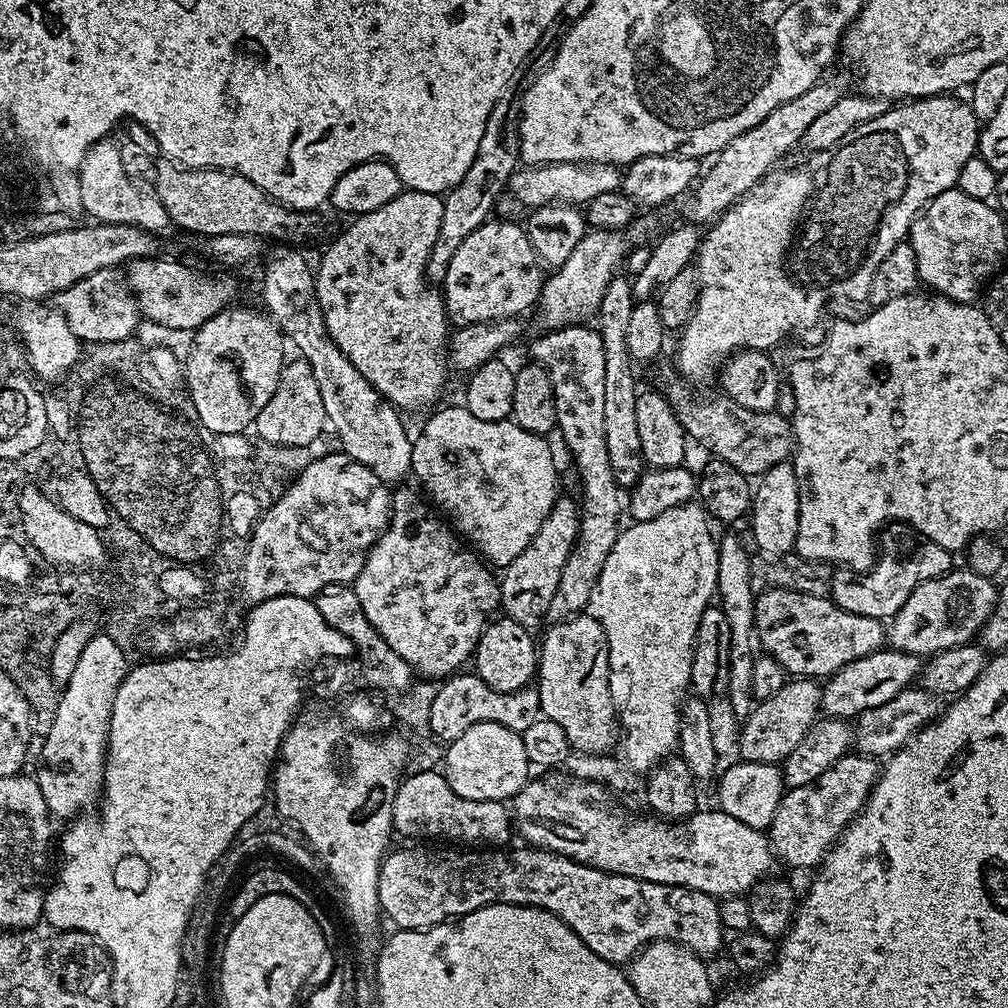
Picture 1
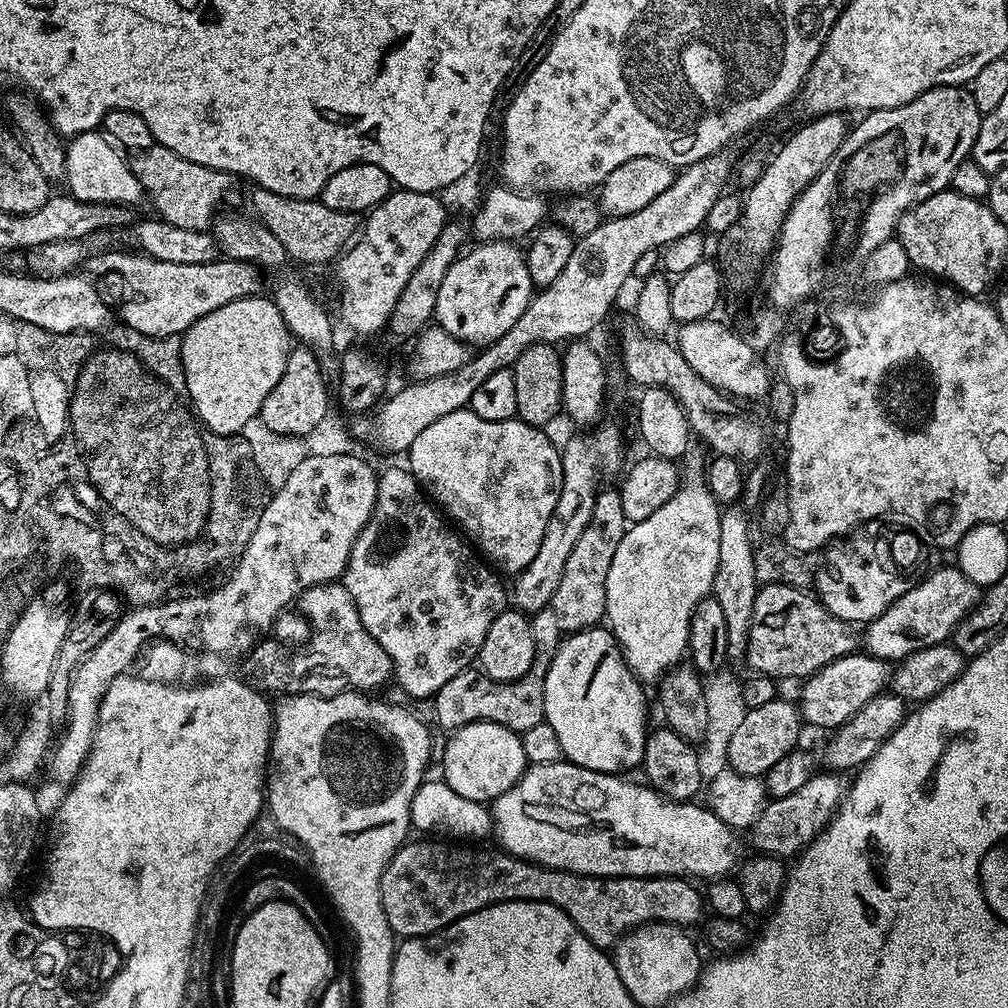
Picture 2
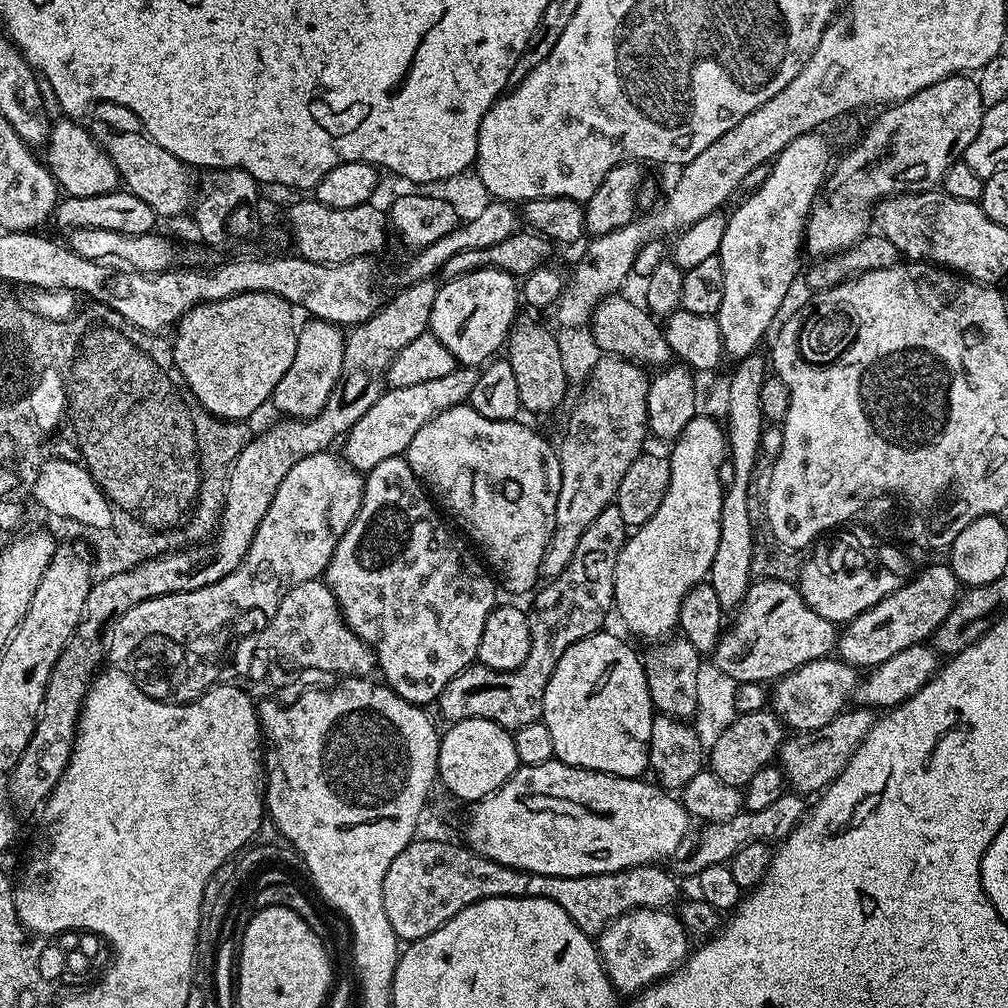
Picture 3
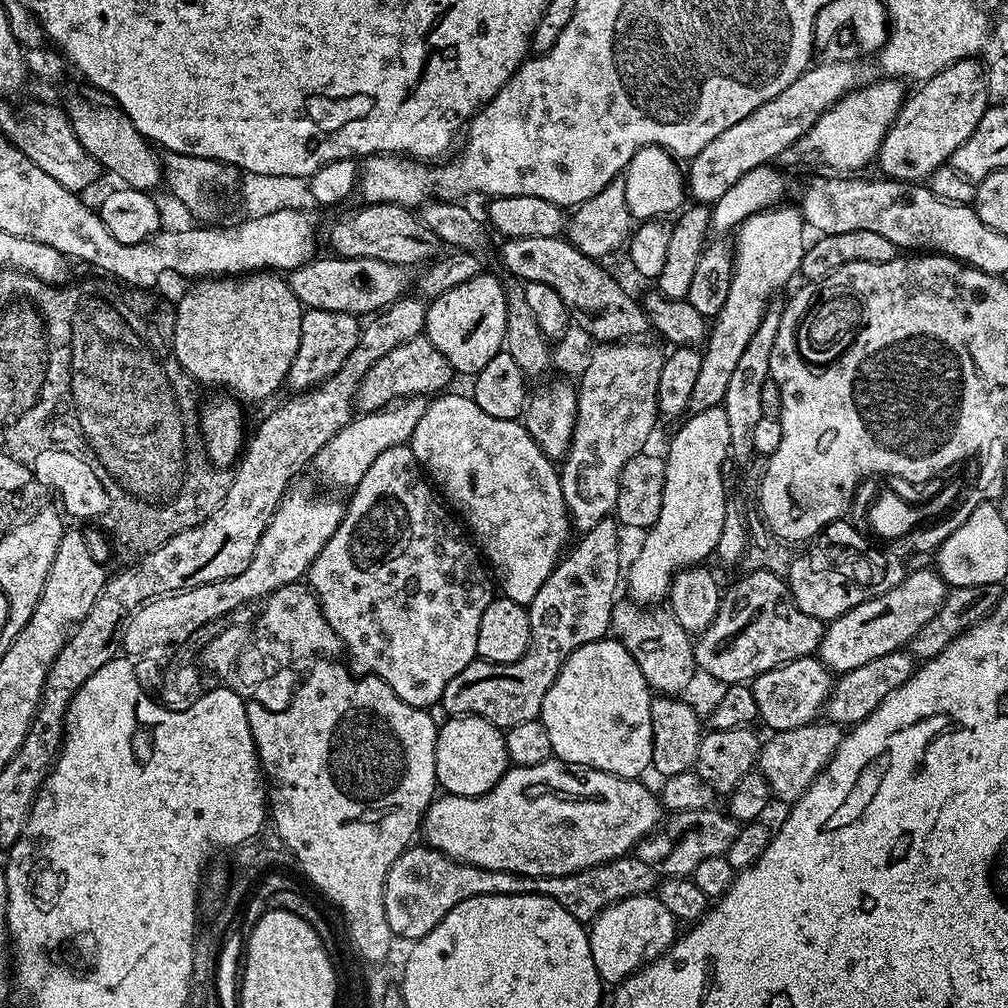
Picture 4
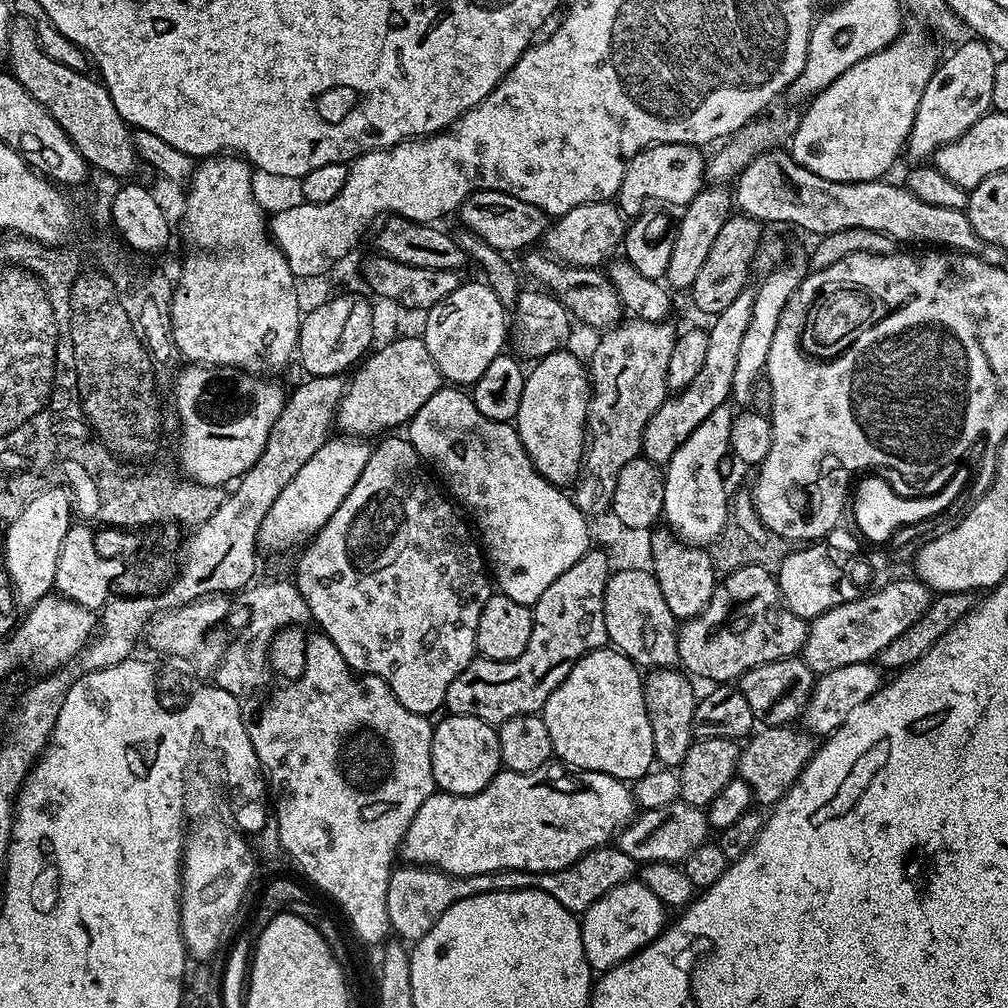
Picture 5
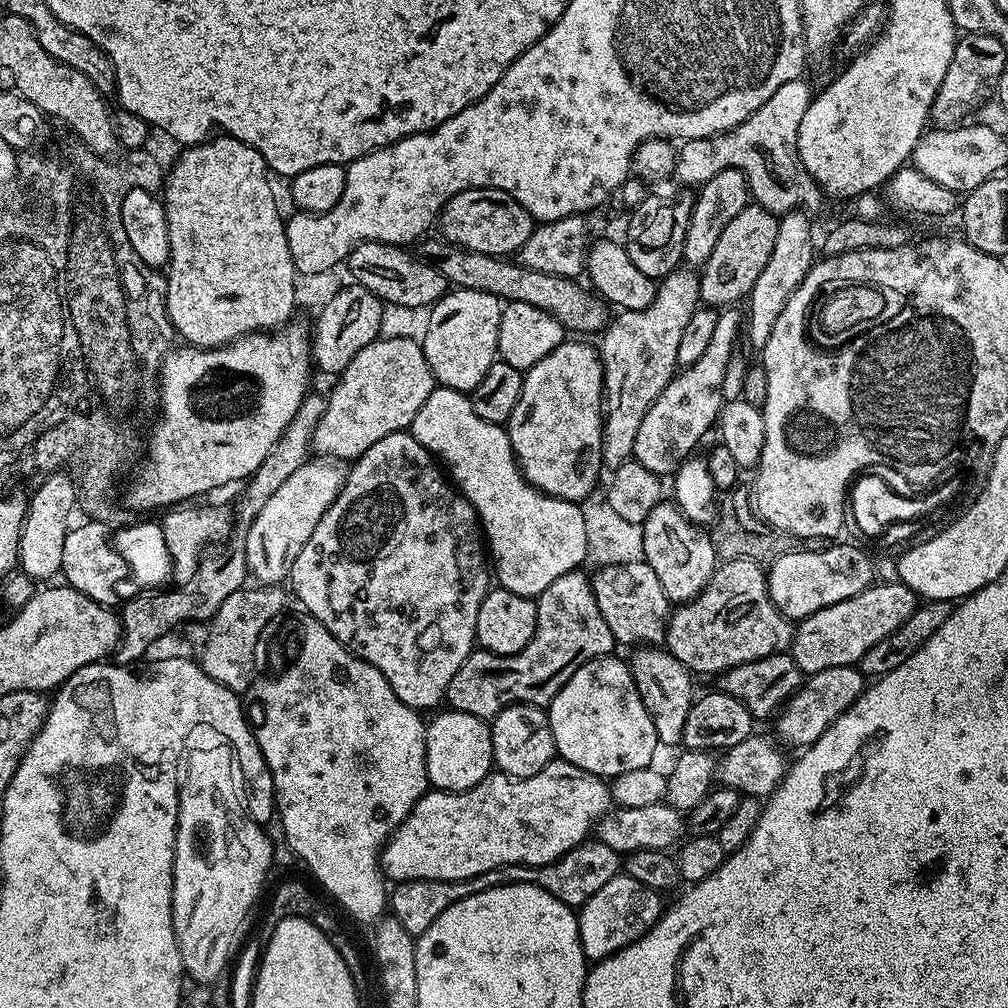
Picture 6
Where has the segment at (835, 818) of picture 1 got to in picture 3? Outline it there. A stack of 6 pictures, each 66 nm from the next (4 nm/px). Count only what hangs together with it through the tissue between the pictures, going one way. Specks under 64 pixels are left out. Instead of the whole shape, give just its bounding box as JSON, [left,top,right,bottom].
[674,794,806,878]

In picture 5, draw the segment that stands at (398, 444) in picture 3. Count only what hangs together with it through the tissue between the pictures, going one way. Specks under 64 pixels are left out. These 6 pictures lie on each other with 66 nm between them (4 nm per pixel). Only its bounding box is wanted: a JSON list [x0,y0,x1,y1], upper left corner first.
[257,435,373,552]

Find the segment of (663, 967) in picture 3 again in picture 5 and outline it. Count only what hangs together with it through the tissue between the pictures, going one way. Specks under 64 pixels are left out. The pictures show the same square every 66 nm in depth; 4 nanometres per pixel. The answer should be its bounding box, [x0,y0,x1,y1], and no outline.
[579,879,666,973]

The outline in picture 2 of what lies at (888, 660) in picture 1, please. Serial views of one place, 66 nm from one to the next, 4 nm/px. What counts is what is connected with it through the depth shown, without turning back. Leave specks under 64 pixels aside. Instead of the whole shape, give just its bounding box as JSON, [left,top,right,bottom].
[798,654,893,730]

